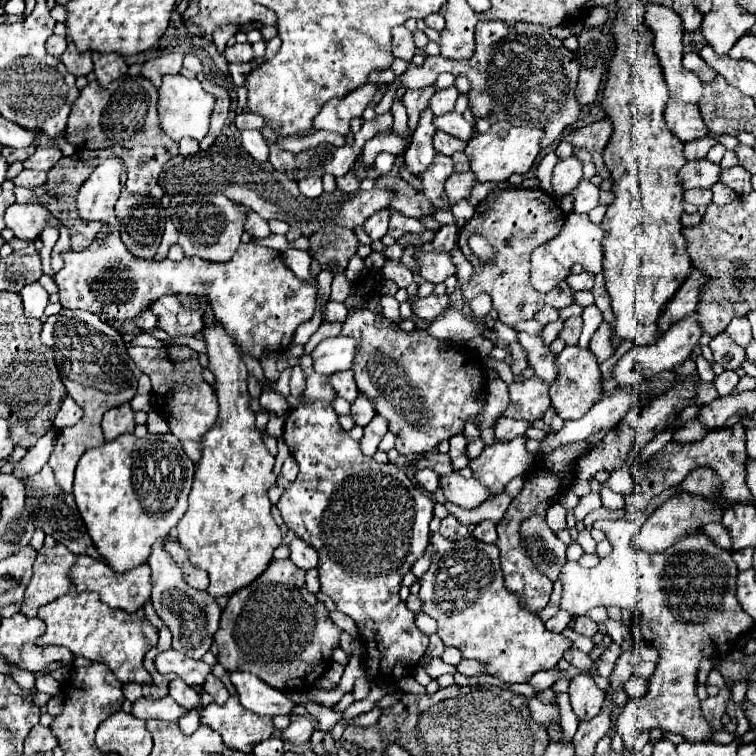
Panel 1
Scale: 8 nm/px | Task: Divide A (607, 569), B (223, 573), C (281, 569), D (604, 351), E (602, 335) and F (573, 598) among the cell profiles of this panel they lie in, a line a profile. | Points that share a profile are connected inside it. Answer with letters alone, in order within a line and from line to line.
A F
B
C
D E

